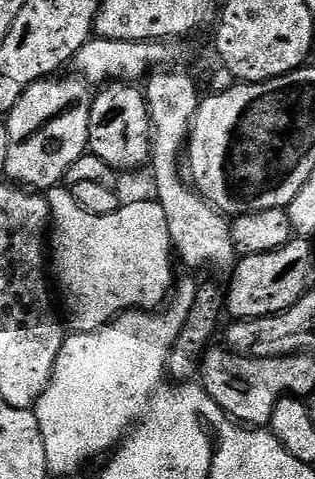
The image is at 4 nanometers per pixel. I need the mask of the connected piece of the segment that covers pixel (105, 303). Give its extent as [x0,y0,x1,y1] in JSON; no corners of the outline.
[47,186,175,333]

